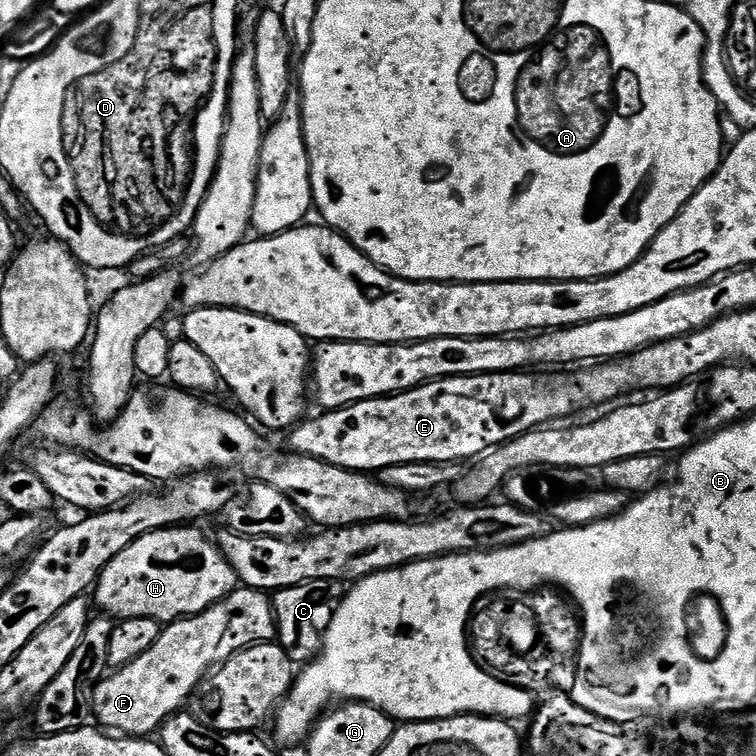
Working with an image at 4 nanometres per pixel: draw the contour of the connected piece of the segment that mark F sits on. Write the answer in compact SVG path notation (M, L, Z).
M237 587L225 600L219 600L214 606L202 610L202 614L183 616L160 629L158 642L146 650L146 654L138 654L134 662L115 669L105 675L92 691L91 715L96 716L95 723L101 729L124 738L148 738L159 733L168 717L176 715L191 701L193 692L217 666L224 664L243 648L261 642L276 640L276 615L272 613L272 601L269 593L259 592L253 588Z

